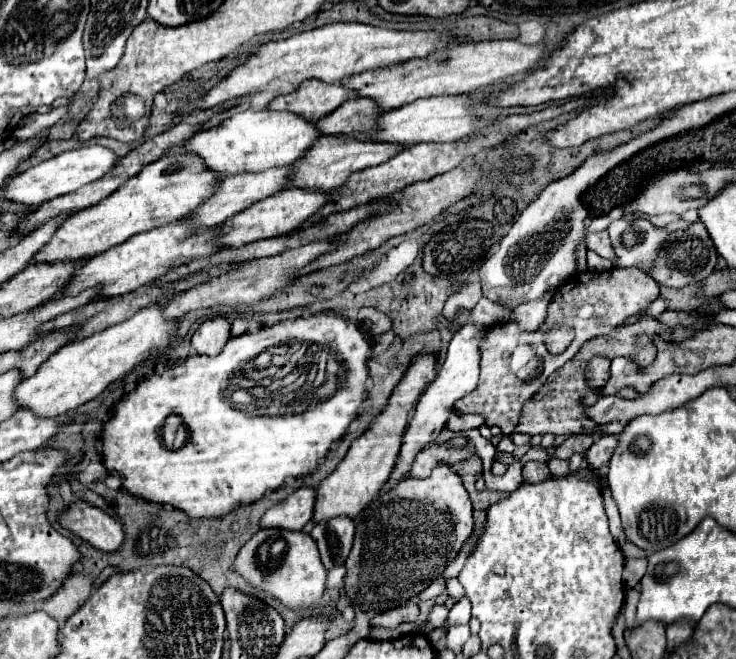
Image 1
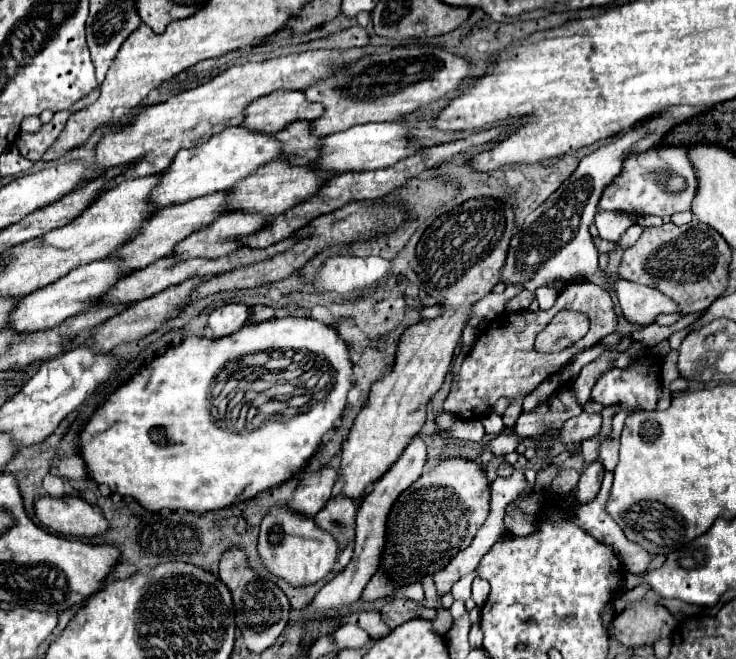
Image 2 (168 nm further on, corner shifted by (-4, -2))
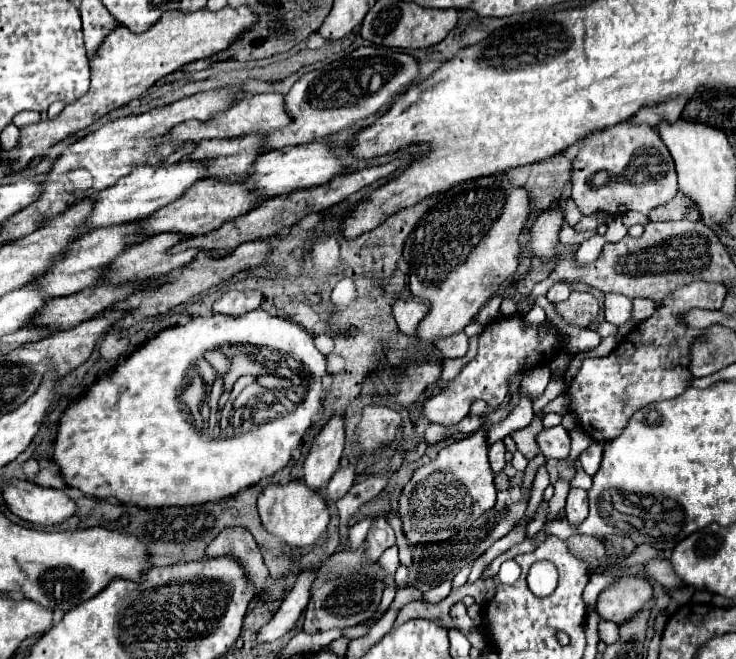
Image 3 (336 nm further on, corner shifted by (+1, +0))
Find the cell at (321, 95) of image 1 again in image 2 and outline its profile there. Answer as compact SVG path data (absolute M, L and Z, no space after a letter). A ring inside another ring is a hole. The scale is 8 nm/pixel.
M278 91L256 99L244 111L242 127L256 133L278 133L294 121L314 121L322 115L320 103L308 103L302 91Z

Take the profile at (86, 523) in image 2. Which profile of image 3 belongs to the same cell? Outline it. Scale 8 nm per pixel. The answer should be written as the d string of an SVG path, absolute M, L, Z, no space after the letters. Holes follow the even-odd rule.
M9 481L3 487L3 497L15 515L43 527L61 525L77 513L77 503L67 493L45 489L31 481Z

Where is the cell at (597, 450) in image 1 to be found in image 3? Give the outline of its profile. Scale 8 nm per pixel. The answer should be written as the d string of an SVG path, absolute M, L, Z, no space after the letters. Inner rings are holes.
M573 487L573 489L569 491L567 505L565 505L565 519L567 519L569 523L577 525L577 523L581 523L581 521L587 517L587 509L589 509L587 491Z

